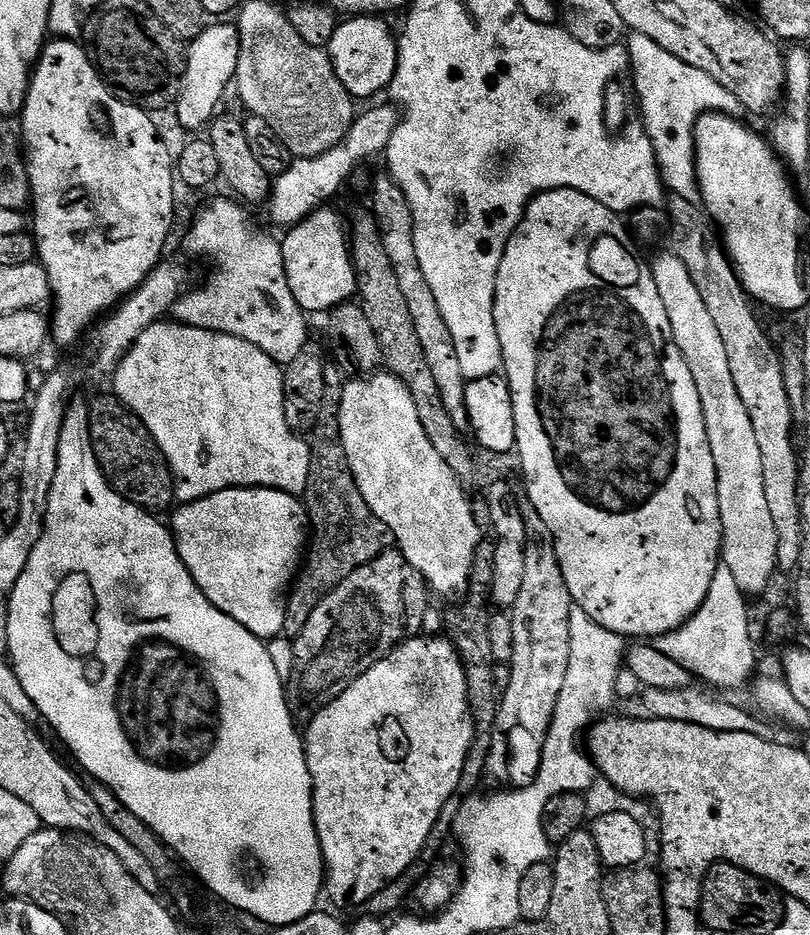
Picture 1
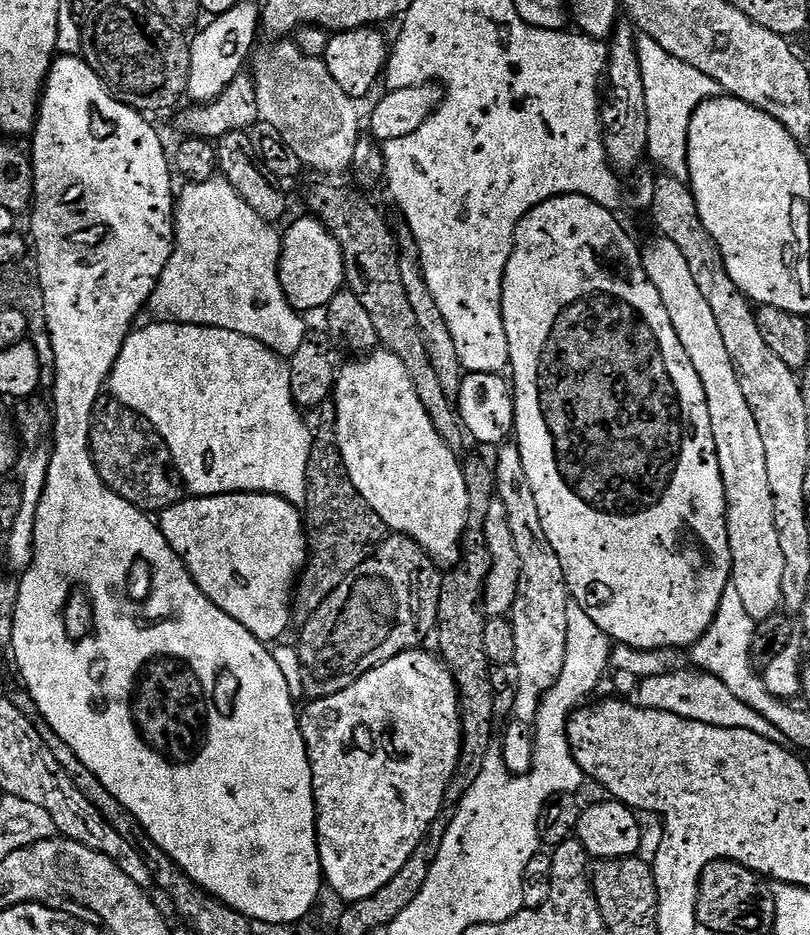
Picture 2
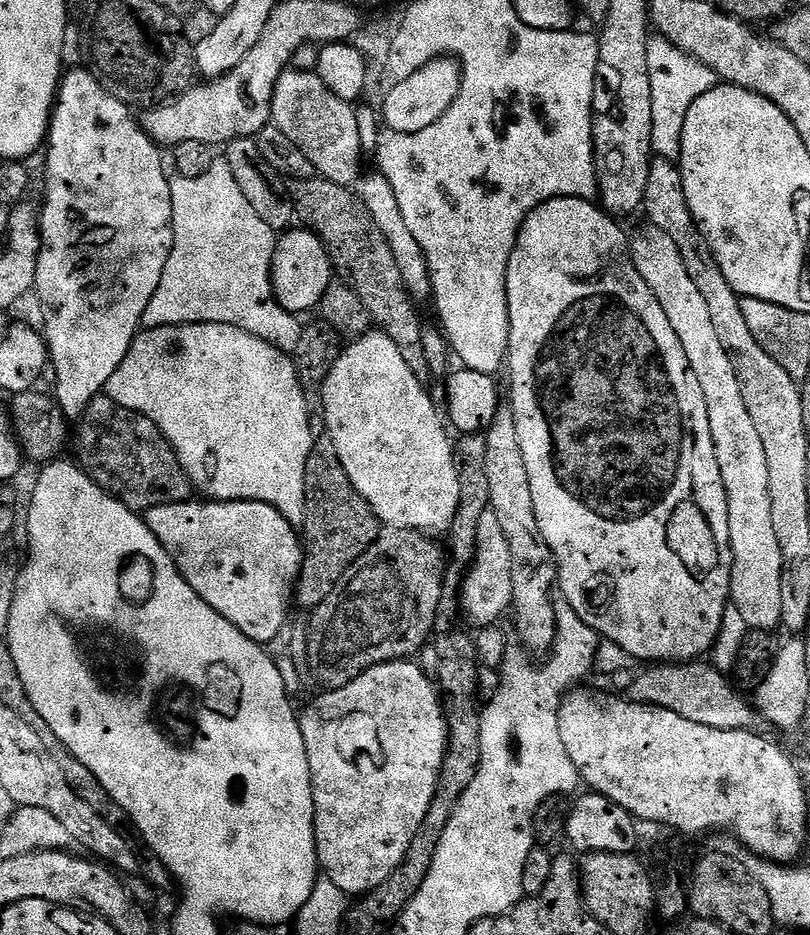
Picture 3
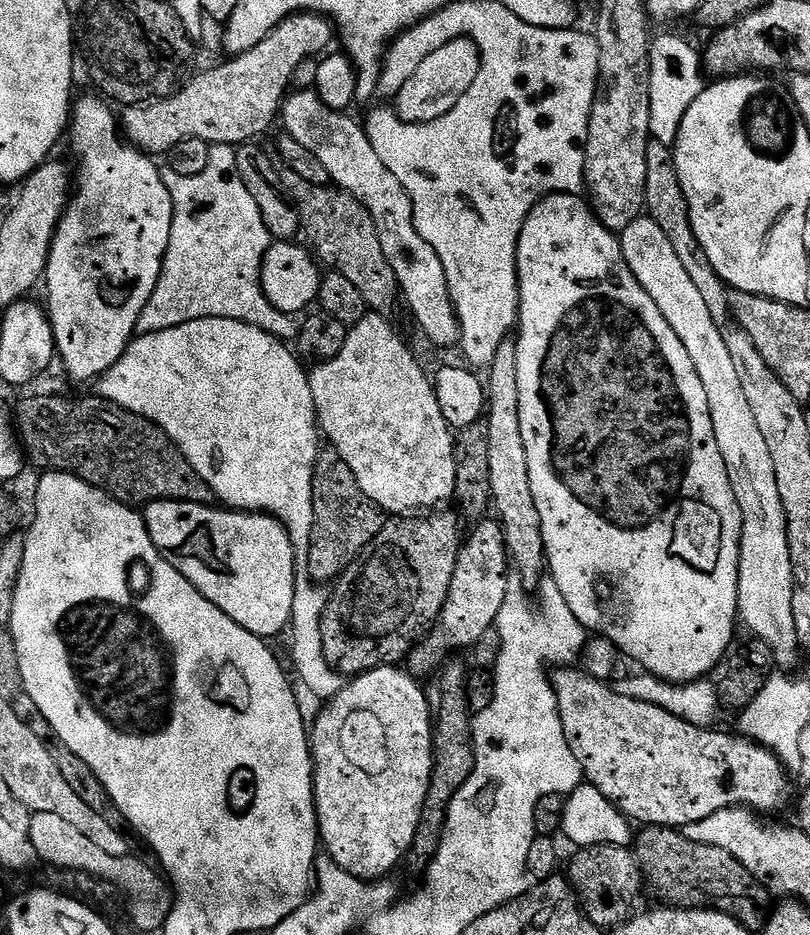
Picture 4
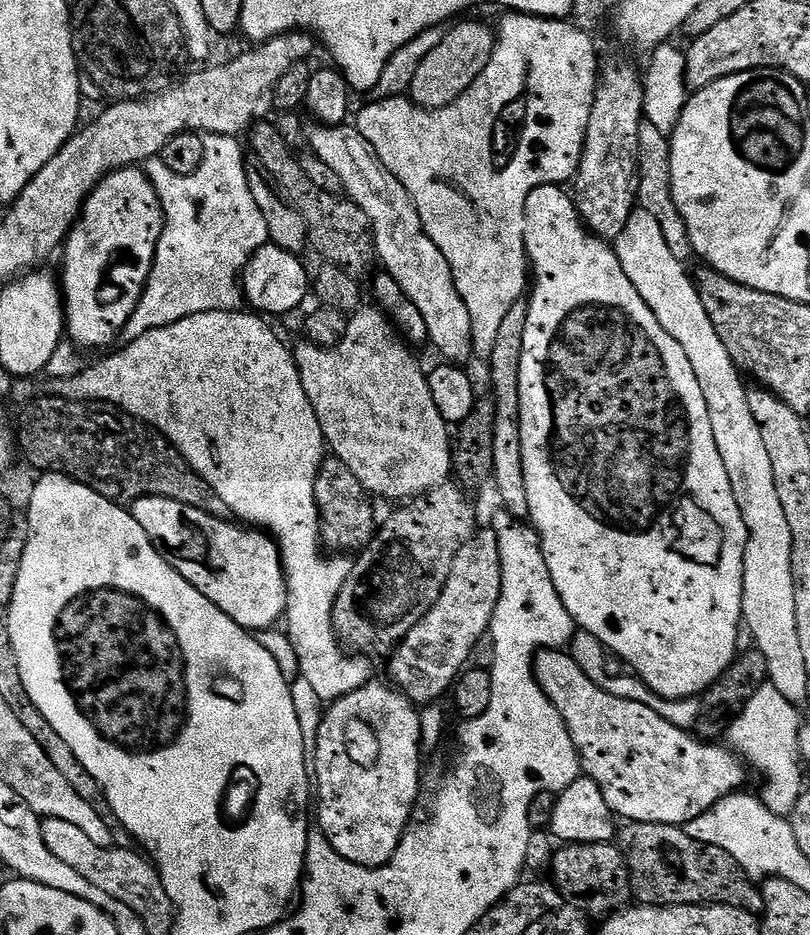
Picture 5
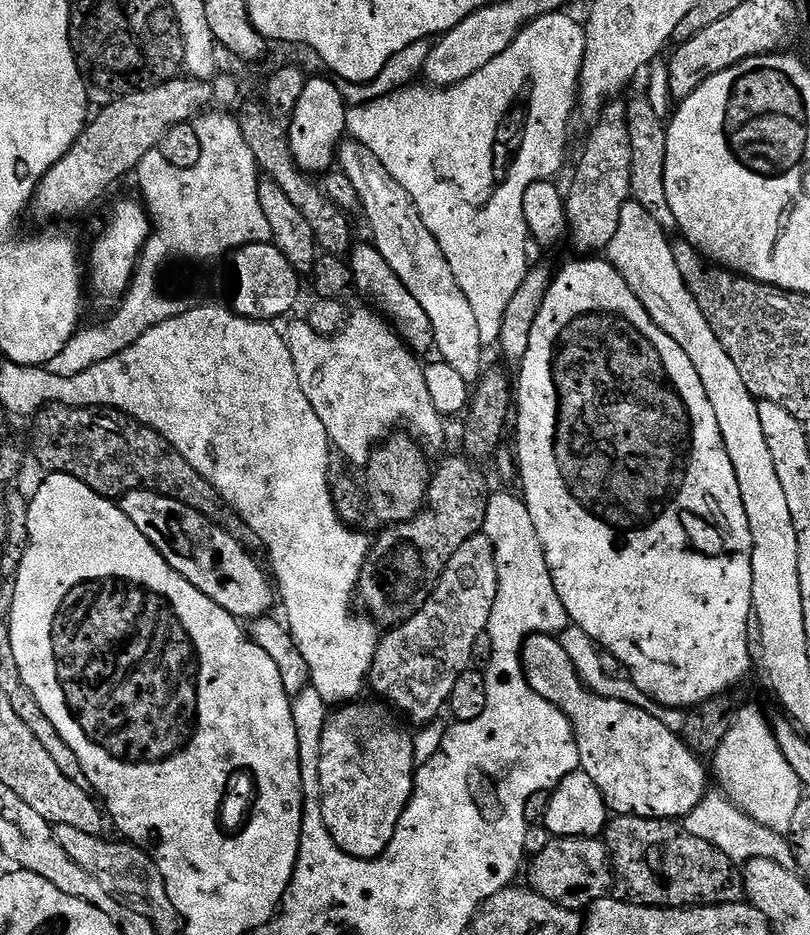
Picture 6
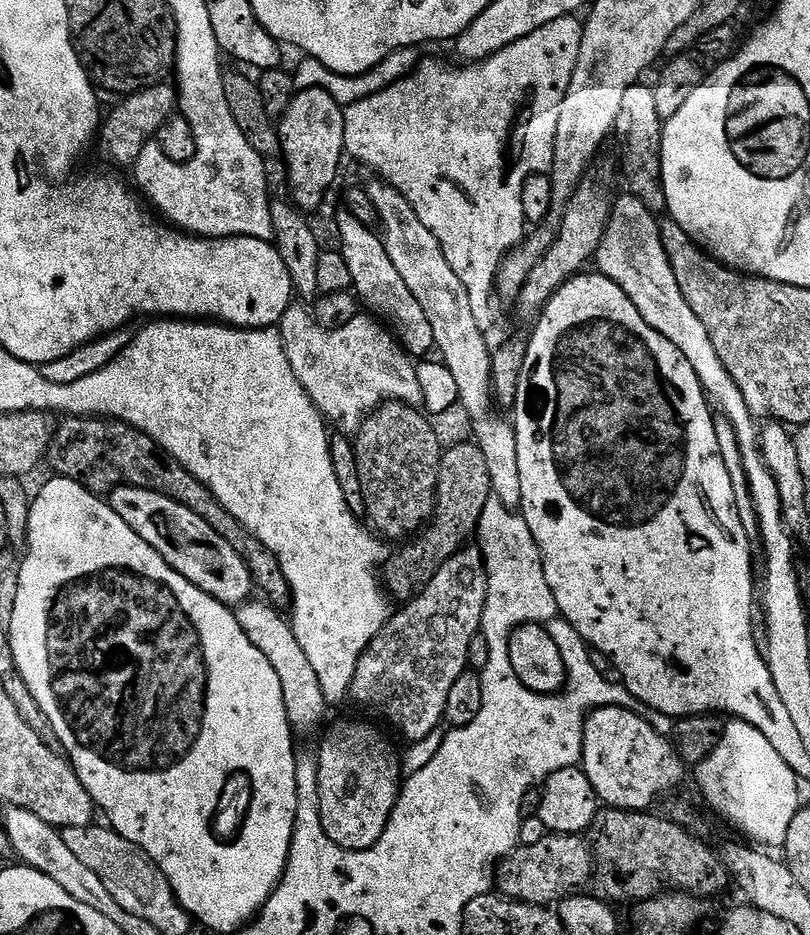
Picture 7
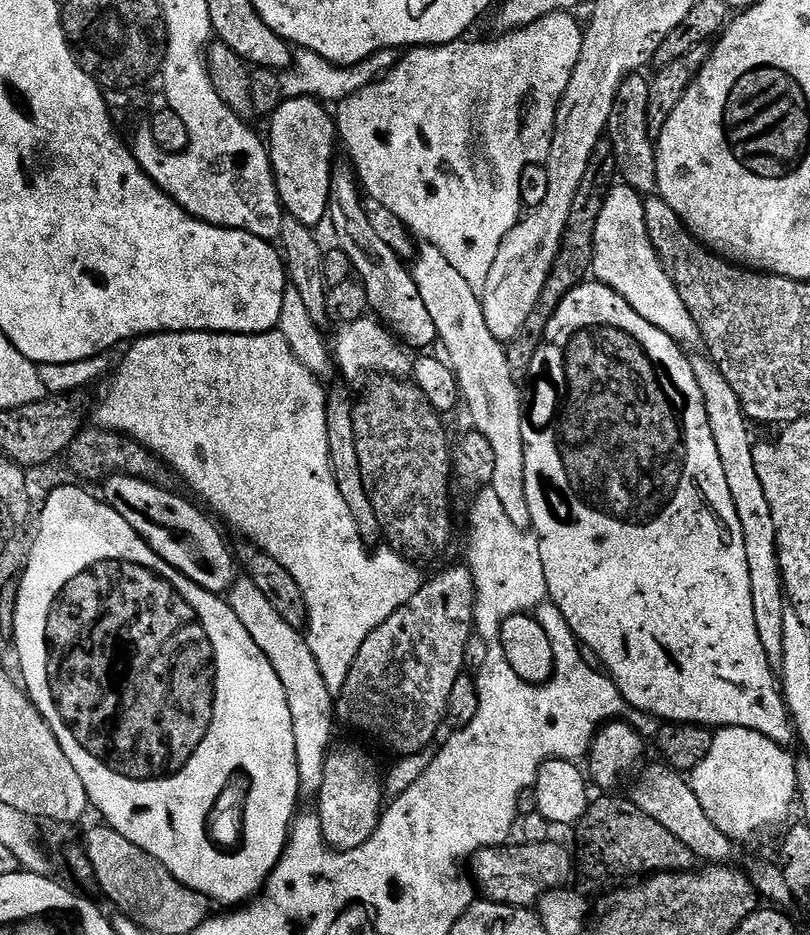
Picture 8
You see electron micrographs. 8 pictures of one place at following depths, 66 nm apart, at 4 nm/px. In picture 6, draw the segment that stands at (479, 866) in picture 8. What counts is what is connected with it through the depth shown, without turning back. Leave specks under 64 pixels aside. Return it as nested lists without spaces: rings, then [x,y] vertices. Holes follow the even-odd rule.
[[[558,836],[549,839],[546,850],[535,853],[531,860],[526,868],[527,887],[542,894],[542,898],[550,898],[550,902],[561,904],[564,908],[585,909],[595,900],[600,900],[613,891],[612,857],[608,855],[608,847],[603,839],[590,836]]]

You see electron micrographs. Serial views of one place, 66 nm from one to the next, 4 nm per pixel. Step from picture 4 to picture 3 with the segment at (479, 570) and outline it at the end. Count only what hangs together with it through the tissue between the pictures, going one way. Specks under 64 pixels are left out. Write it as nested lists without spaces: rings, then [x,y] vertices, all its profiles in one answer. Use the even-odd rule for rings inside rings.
[[[489,510],[482,514],[478,522],[478,546],[476,557],[468,573],[464,575],[464,584],[460,587],[460,607],[463,615],[472,626],[483,626],[503,621],[503,616],[512,607],[514,582],[512,581],[512,559],[506,534],[498,522],[498,517]]]

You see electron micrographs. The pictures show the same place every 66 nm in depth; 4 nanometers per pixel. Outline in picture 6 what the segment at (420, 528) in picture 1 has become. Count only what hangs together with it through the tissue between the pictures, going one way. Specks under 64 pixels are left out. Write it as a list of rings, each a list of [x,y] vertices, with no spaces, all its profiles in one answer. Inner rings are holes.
[[[353,311],[348,317],[348,326],[345,331],[339,332],[337,336],[323,336],[318,334],[308,325],[307,319],[300,318],[293,322],[284,332],[284,341],[288,344],[290,350],[290,358],[294,358],[294,370],[298,374],[298,386],[302,386],[302,394],[306,394],[306,399],[310,401],[310,406],[314,406],[314,414],[318,414],[322,426],[326,426],[326,434],[328,435],[331,447],[336,448],[349,460],[352,464],[367,465],[368,459],[372,456],[374,449],[381,442],[388,439],[389,435],[397,431],[399,424],[405,424],[407,431],[418,441],[421,448],[429,453],[436,452],[444,444],[444,424],[445,417],[438,414],[438,410],[434,410],[434,402],[430,402],[430,393],[426,390],[426,378],[424,377],[425,365],[419,364],[417,357],[405,346],[403,340],[396,335],[391,324],[384,319],[383,316],[375,311],[368,312]]]

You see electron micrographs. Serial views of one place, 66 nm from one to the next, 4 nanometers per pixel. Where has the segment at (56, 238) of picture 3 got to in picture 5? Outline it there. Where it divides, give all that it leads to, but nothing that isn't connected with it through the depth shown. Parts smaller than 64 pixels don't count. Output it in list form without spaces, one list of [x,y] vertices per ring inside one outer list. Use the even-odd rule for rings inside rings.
[[[133,166],[130,168],[120,168],[117,172],[112,172],[103,182],[96,187],[88,196],[88,201],[84,203],[84,208],[80,212],[80,216],[76,219],[76,224],[68,232],[68,239],[62,245],[62,253],[64,252],[64,276],[62,275],[62,295],[64,297],[64,319],[66,321],[66,336],[71,340],[77,348],[81,350],[89,350],[88,348],[104,348],[100,350],[108,350],[120,340],[120,331],[126,326],[126,322],[130,322],[130,314],[134,314],[134,310],[138,306],[138,302],[144,293],[146,282],[150,278],[150,270],[154,262],[154,254],[156,253],[156,243],[158,238],[162,238],[162,230],[164,229],[164,211],[160,205],[160,199],[156,193],[156,188],[150,182],[147,171],[143,167]]]

